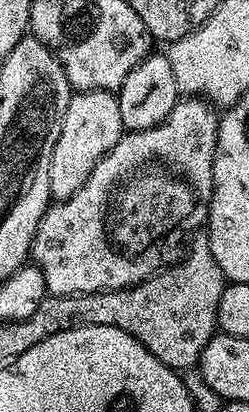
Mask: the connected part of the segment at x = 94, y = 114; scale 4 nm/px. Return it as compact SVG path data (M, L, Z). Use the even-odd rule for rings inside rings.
M83 90L71 93L68 112L64 112L64 124L60 128L60 140L52 152L52 164L48 168L50 197L65 200L82 187L84 180L96 168L96 164L123 136L120 120L120 104L108 90Z

